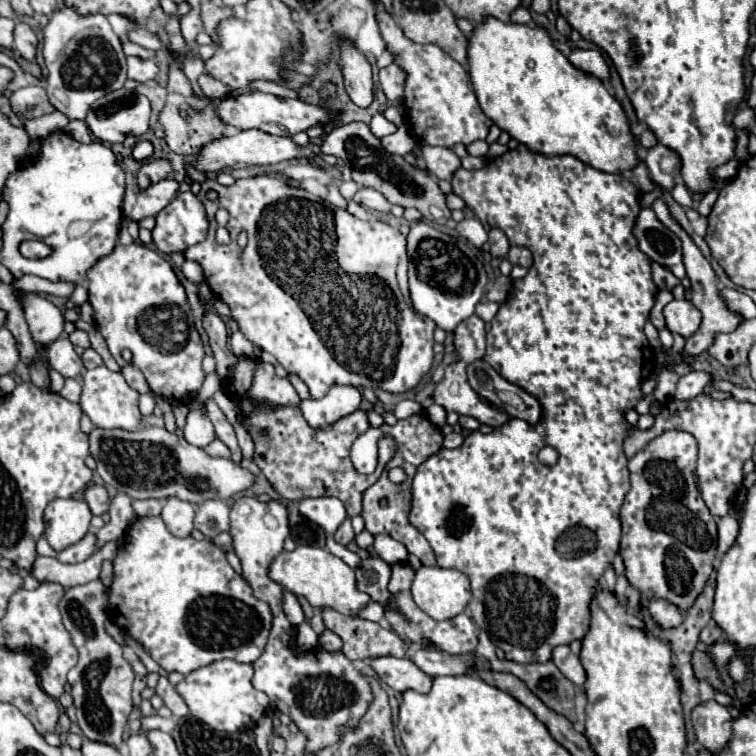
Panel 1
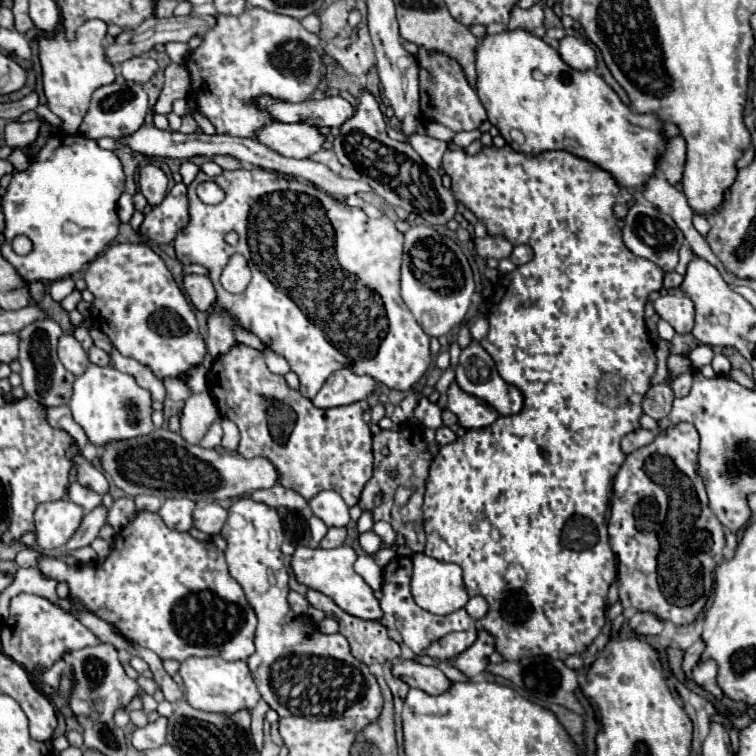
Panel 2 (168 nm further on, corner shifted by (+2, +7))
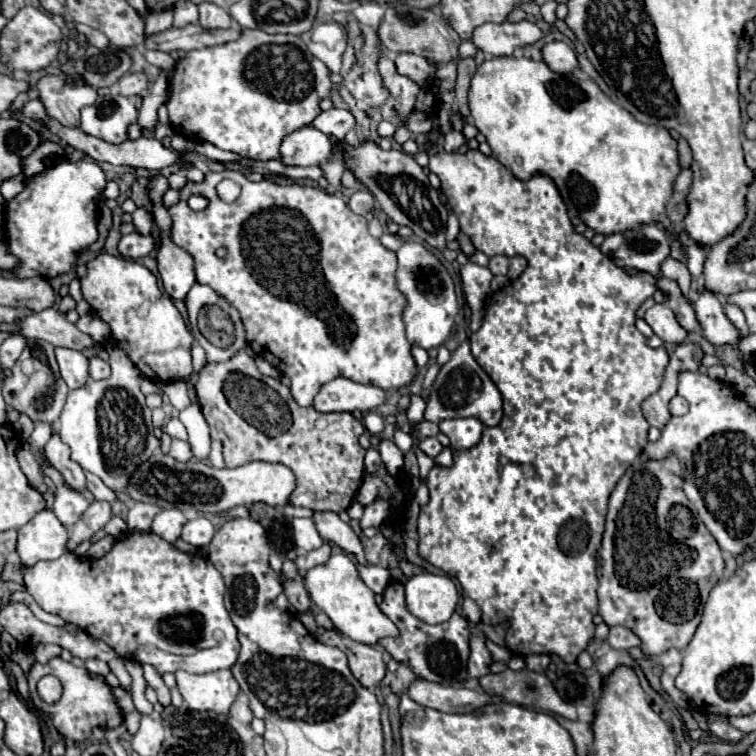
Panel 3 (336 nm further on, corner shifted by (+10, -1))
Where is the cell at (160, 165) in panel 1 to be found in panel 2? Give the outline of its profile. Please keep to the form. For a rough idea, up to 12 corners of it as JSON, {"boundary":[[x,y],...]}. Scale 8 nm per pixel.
{"boundary":[[155,164],[139,172],[139,190],[151,206],[165,198],[165,172]]}

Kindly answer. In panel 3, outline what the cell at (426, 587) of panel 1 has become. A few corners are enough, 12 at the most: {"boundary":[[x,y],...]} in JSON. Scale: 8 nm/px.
{"boundary":[[419,574],[405,584],[407,610],[443,624],[459,594],[449,576]]}

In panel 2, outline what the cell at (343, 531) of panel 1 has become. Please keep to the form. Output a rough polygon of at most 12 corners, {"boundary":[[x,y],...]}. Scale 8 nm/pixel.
{"boundary":[[329,528],[321,548],[337,548],[347,536],[347,528]]}

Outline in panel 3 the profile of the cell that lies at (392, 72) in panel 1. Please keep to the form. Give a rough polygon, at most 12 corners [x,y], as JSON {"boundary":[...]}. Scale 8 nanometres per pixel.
{"boundary":[[381,52],[379,72],[391,96],[401,100],[399,116],[415,108],[419,88],[397,74],[393,60]]}

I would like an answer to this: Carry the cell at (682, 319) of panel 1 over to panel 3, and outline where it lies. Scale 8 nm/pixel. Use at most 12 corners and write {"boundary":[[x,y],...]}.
{"boundary":[[665,304],[645,312],[653,332],[671,344],[681,344],[687,332]]}

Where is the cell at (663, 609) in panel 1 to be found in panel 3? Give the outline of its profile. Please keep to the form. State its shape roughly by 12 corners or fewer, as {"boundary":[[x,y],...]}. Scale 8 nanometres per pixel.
{"boundary":[[613,626],[607,642],[615,650],[639,646],[639,638],[625,626]]}

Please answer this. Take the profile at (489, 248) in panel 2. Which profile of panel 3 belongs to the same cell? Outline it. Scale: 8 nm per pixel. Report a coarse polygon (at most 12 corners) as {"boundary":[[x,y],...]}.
{"boundary":[[493,256],[489,270],[493,274],[507,274],[509,258]]}

